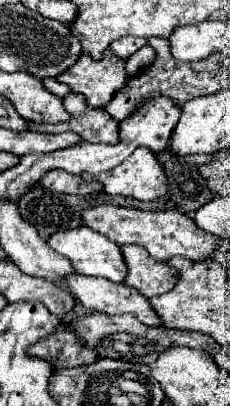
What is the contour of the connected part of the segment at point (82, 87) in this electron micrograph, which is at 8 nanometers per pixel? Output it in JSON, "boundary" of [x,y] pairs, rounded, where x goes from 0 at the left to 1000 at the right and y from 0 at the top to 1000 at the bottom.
{"boundary":[[[461,123],[452,143],[426,153],[383,133],[357,133],[330,163],[243,197],[296,207],[339,232],[365,232],[391,266],[452,266],[487,236],[548,212],[539,148],[487,123]]]}

